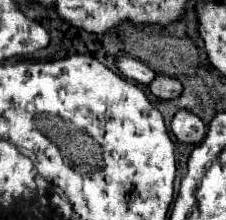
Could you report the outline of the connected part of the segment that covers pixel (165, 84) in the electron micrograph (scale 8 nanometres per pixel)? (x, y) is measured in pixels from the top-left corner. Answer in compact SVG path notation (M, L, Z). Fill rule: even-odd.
M156 75L156 79L150 83L150 91L158 99L176 99L182 95L182 83L174 77L166 75Z

